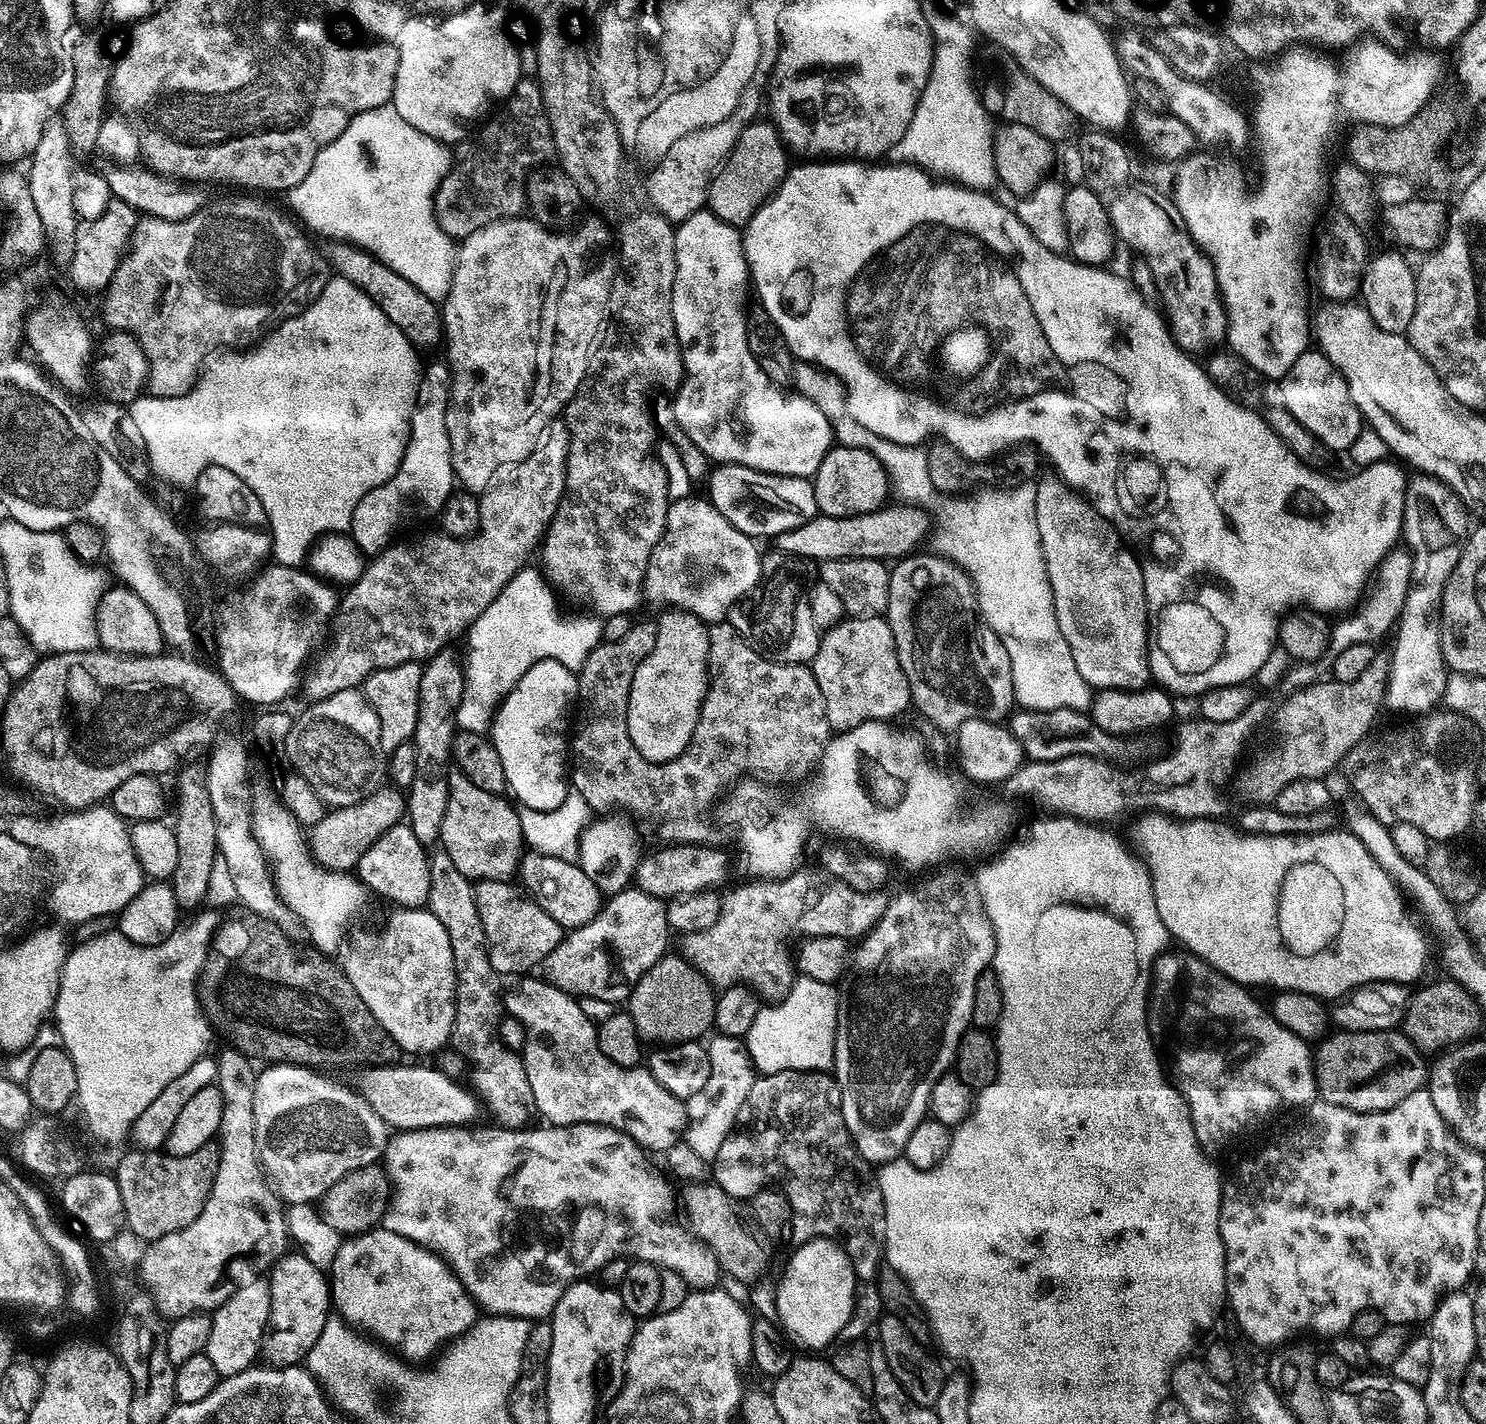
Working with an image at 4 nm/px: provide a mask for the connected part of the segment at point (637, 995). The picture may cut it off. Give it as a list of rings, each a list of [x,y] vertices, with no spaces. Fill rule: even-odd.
[[[665,954],[646,974],[642,974],[640,981],[632,988],[626,1001],[626,1011],[634,1024],[634,1030],[641,1041],[648,1046],[667,1046],[669,1044],[684,1044],[688,1040],[699,1041],[700,1035],[711,1027],[713,1012],[716,1009],[714,988],[706,979],[703,972],[692,969],[680,956]]]

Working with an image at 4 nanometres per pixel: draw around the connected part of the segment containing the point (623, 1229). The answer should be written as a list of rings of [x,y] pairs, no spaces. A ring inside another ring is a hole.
[[[569,1124],[567,1126],[543,1126],[544,1128],[532,1128],[533,1126],[525,1126],[523,1128],[502,1128],[499,1126],[491,1126],[492,1128],[476,1128],[477,1126],[453,1126],[450,1128],[419,1128],[418,1130],[406,1130],[405,1132],[396,1130],[387,1137],[386,1143],[382,1148],[382,1169],[387,1177],[387,1183],[390,1185],[390,1199],[387,1201],[386,1211],[383,1214],[382,1226],[394,1234],[398,1234],[402,1238],[412,1240],[413,1243],[419,1244],[421,1248],[428,1249],[433,1256],[439,1258],[451,1271],[454,1273],[457,1280],[459,1280],[464,1291],[468,1293],[469,1297],[481,1309],[485,1308],[485,1313],[493,1316],[521,1316],[523,1320],[529,1322],[537,1322],[543,1318],[551,1317],[554,1306],[558,1302],[558,1298],[567,1290],[569,1284],[576,1283],[581,1278],[591,1277],[593,1274],[599,1273],[600,1269],[605,1264],[617,1258],[627,1258],[629,1261],[635,1262],[638,1260],[645,1260],[647,1264],[655,1264],[657,1268],[669,1268],[684,1279],[685,1284],[691,1286],[696,1290],[707,1290],[717,1283],[716,1280],[722,1276],[722,1269],[719,1262],[716,1261],[716,1256],[708,1249],[707,1245],[703,1243],[695,1234],[693,1234],[683,1223],[675,1224],[666,1213],[660,1212],[660,1200],[668,1200],[672,1196],[672,1188],[668,1185],[669,1177],[667,1175],[659,1176],[656,1172],[651,1172],[644,1164],[636,1164],[636,1155],[642,1152],[639,1144],[633,1144],[628,1139],[626,1132],[619,1132],[617,1128],[603,1128],[601,1124]]]

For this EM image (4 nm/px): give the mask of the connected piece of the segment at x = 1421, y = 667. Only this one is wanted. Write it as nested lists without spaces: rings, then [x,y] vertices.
[[[1416,474],[1404,490],[1404,526],[1402,540],[1412,553],[1412,581],[1394,629],[1396,645],[1390,649],[1391,668],[1387,707],[1408,714],[1423,714],[1435,709],[1443,699],[1450,669],[1444,662],[1440,645],[1440,603],[1448,576],[1460,559],[1462,545],[1470,535],[1469,509],[1458,493],[1437,476]]]

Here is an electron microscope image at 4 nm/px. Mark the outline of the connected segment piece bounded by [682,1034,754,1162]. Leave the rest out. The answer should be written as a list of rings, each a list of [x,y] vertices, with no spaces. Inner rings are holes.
[[[713,1035],[712,1041],[707,1041],[709,1074],[706,1084],[696,1094],[686,1101],[686,1127],[682,1137],[683,1143],[690,1146],[690,1150],[702,1157],[703,1160],[713,1161],[718,1154],[718,1146],[728,1137],[736,1123],[736,1115],[746,1098],[750,1094],[750,1086],[754,1079],[754,1067],[745,1041],[739,1036]]]

